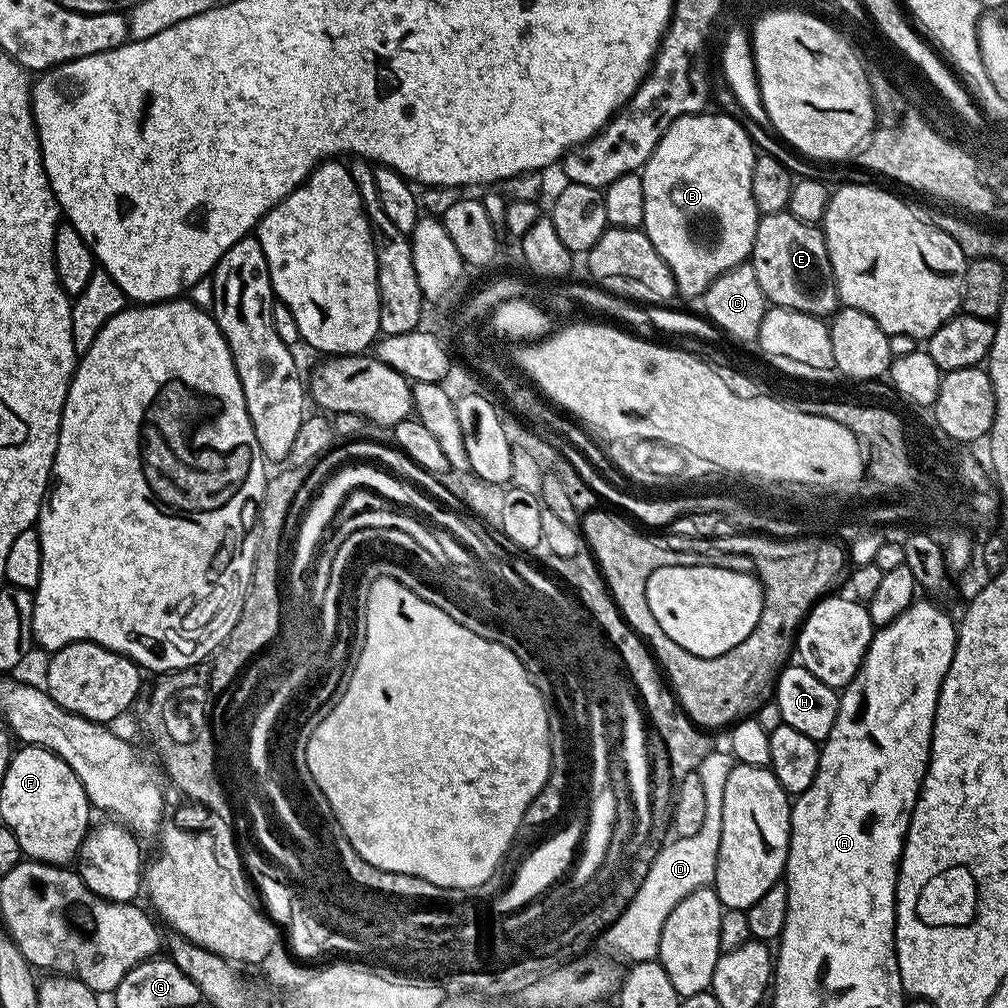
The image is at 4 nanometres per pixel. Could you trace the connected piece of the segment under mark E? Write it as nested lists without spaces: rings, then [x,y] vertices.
[[[786,210],[761,215],[760,223],[756,225],[750,262],[769,305],[821,318],[831,317],[841,307],[824,233],[817,225],[802,222]]]

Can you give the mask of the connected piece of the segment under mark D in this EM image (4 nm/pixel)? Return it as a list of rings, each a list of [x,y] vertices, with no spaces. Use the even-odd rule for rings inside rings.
[[[728,750],[706,754],[702,766],[698,766],[696,773],[698,778],[702,778],[702,791],[706,794],[706,822],[702,822],[702,827],[690,834],[690,838],[676,836],[669,839],[651,857],[646,867],[646,878],[642,878],[642,886],[638,886],[638,894],[634,894],[630,906],[626,906],[620,917],[600,935],[599,947],[604,947],[603,951],[609,957],[628,960],[632,964],[657,959],[662,926],[666,926],[666,918],[670,918],[674,906],[678,906],[682,898],[694,894],[694,890],[709,887],[715,881],[718,846],[722,842],[722,794],[726,794],[726,778],[730,778],[730,770],[736,766],[736,759]]]

